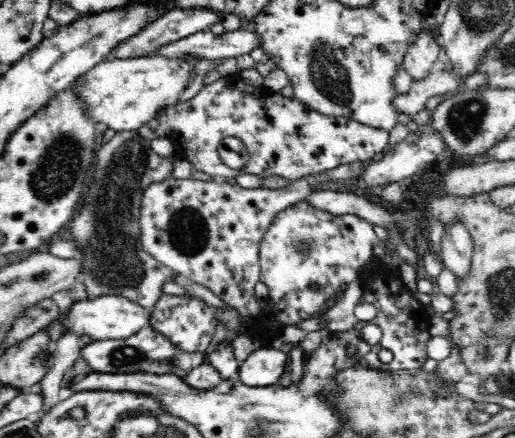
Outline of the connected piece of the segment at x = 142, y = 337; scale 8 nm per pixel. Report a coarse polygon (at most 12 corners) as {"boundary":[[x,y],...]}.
{"boundary":[[150,324],[81,348],[94,372],[185,378],[208,353],[174,346]]}

